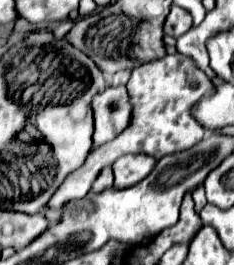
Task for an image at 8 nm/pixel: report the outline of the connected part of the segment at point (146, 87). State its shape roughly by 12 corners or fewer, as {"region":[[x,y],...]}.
{"region":[[182,53],[132,71],[130,129],[90,153],[46,203],[82,199],[126,153],[186,151],[190,105],[214,85]]}

